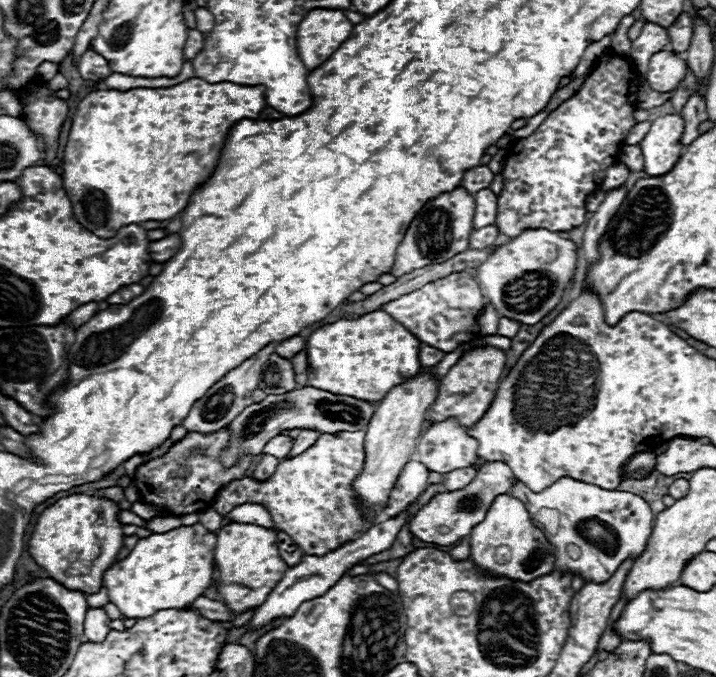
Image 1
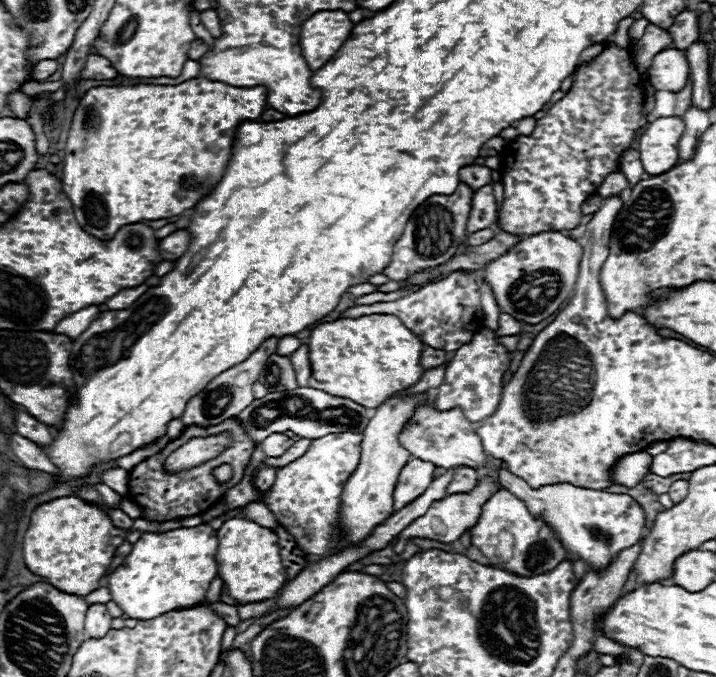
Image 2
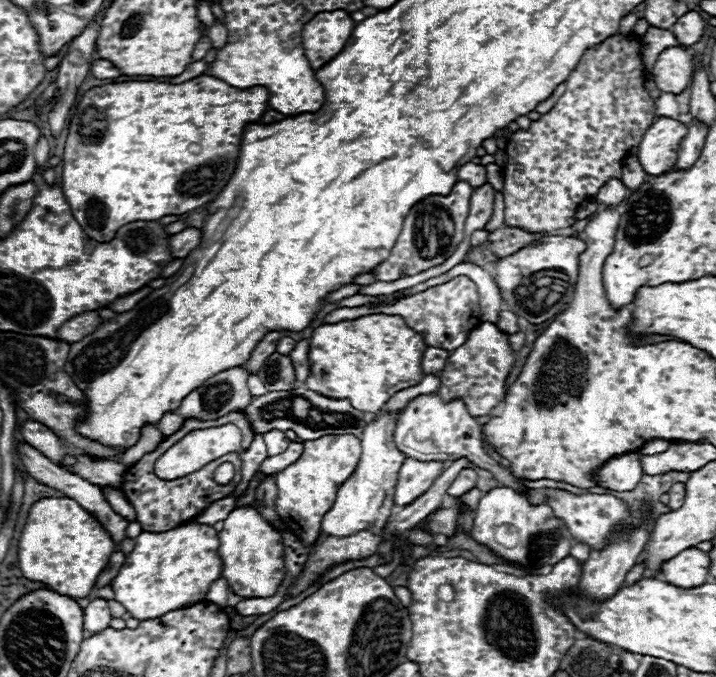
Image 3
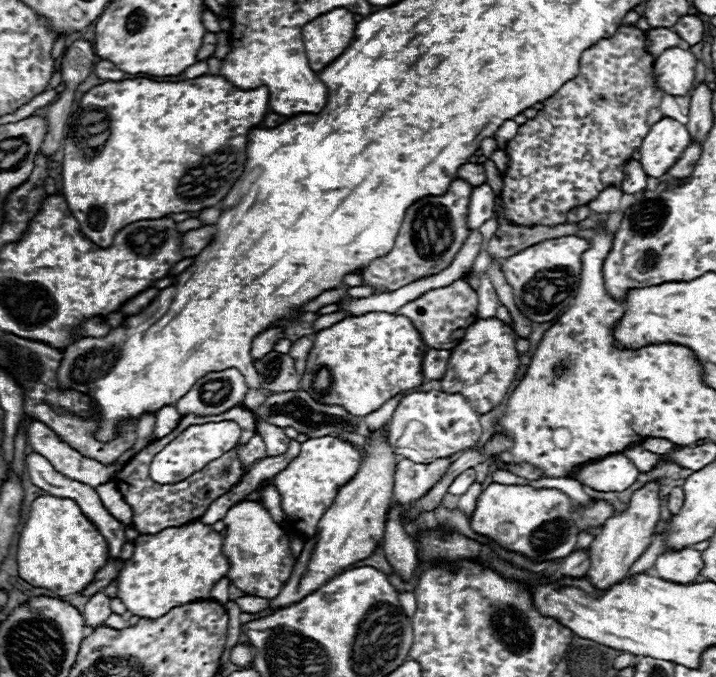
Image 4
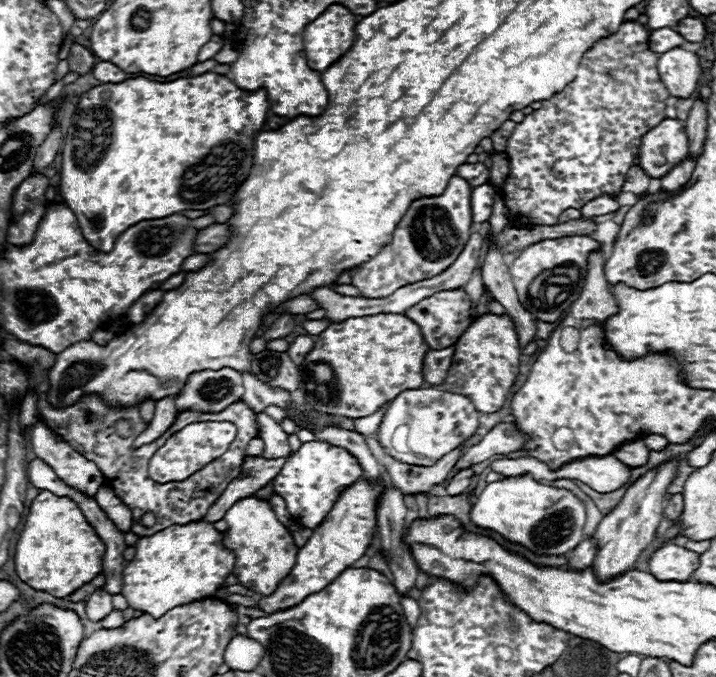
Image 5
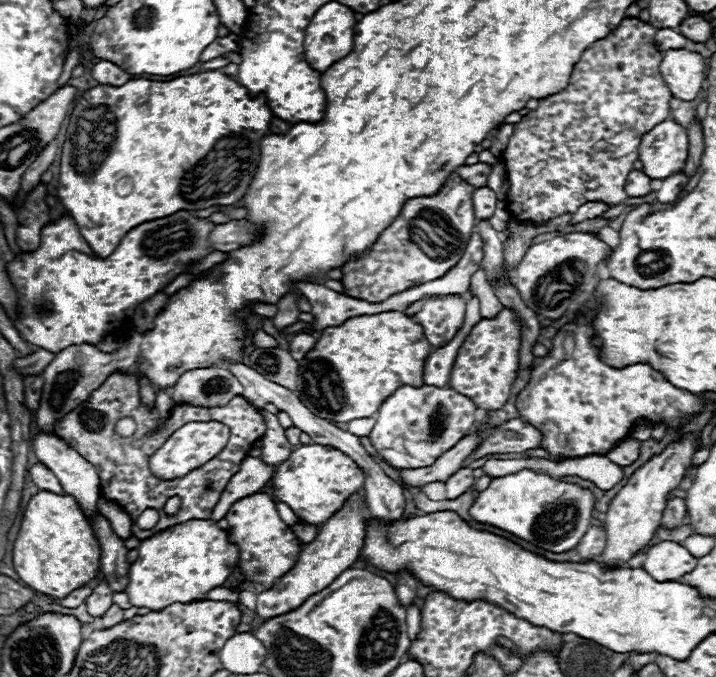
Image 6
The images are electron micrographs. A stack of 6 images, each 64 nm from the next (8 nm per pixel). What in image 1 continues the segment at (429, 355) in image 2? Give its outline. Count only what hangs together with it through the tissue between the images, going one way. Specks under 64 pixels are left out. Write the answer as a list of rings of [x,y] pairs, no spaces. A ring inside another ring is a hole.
[[[424,346],[424,348],[420,350],[420,364],[422,364],[424,368],[436,366],[442,358],[444,358],[444,352],[442,352],[442,350],[436,350],[436,348],[432,348],[432,346]]]

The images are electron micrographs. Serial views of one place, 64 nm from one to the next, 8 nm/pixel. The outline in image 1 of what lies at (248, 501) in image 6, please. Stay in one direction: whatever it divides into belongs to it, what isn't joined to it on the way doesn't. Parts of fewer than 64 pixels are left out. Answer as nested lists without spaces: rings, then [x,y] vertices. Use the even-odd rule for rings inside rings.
[[[226,524],[218,530],[214,560],[220,570],[218,594],[222,602],[238,616],[250,608],[258,608],[272,592],[276,582],[288,568],[276,548],[276,532],[256,524]]]

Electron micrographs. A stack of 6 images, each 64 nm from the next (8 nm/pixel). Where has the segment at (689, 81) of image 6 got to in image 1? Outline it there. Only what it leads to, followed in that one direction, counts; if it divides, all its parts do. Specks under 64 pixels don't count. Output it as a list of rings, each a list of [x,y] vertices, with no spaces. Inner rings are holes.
[[[662,50],[660,54],[654,54],[648,62],[646,82],[656,92],[672,92],[680,84],[680,80],[686,74],[688,64],[678,58],[678,54],[672,54],[668,50]]]

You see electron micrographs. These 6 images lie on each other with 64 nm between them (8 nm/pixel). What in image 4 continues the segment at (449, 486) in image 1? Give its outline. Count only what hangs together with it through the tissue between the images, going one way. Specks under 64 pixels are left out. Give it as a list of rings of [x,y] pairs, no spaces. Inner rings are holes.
[[[470,468],[470,470],[464,470],[464,472],[452,482],[452,486],[448,488],[448,494],[454,494],[454,496],[464,494],[474,480],[476,480],[476,472],[474,472],[472,468]]]

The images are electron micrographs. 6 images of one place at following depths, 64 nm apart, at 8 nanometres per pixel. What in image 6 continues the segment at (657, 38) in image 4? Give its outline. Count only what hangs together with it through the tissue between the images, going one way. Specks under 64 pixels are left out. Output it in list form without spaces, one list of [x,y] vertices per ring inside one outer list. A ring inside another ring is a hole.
[[[656,30],[656,34],[654,34],[654,46],[660,52],[678,50],[678,48],[684,48],[686,44],[688,44],[688,38],[684,38],[676,30]]]

